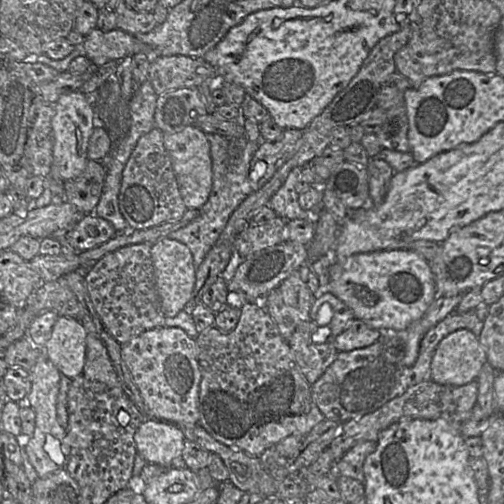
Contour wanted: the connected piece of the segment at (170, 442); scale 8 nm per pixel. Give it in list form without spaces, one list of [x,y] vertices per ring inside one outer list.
[[[151,418],[144,420],[134,435],[137,454],[147,463],[161,467],[169,467],[174,459],[181,457],[185,440],[184,432],[179,426]]]

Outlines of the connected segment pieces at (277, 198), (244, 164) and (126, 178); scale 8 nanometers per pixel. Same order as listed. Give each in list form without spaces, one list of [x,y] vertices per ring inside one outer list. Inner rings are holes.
[[[300,166],[292,169],[284,183],[273,194],[267,204],[275,211],[277,217],[286,221],[304,219],[316,222],[319,213],[322,210],[322,204],[310,211],[306,211],[300,207],[298,201],[299,194],[296,191],[296,183],[303,169],[304,167]]]
[[[245,131],[243,136],[228,140],[219,135],[208,133],[210,155],[212,160],[213,186],[206,203],[199,209],[199,215],[186,226],[171,232],[168,238],[178,240],[190,249],[195,267],[199,267],[206,254],[213,247],[221,232],[226,226],[230,215],[253,191],[248,186],[250,176],[250,162],[253,159],[259,144],[247,140]]]
[[[153,128],[136,143],[122,172],[118,204],[132,230],[143,230],[175,221],[188,210],[181,197],[171,158],[165,148],[163,133]]]

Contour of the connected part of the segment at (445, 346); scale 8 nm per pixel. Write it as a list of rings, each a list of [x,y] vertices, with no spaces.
[[[458,329],[437,346],[431,363],[431,379],[441,385],[462,386],[478,378],[486,361],[479,338],[468,329]]]

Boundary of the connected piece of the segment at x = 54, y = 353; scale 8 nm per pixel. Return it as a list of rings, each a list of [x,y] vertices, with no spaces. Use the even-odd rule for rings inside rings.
[[[59,316],[43,347],[46,356],[69,379],[82,374],[86,359],[86,337],[87,331],[80,321]]]

